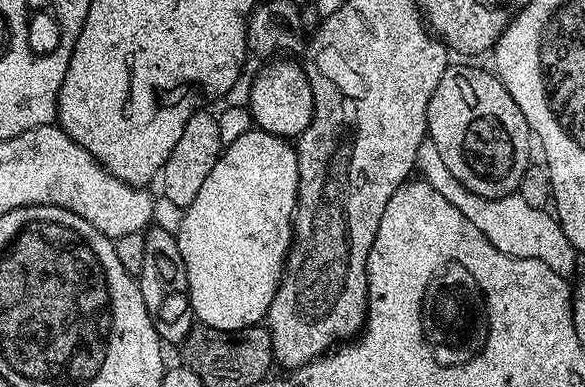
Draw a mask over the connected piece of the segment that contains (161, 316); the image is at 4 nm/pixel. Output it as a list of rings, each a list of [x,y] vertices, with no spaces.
[[[154,227],[146,230],[143,242],[145,263],[137,275],[137,280],[141,299],[145,299],[145,311],[149,311],[149,319],[160,341],[168,346],[178,346],[193,327],[191,301],[187,298],[187,272],[181,259],[179,242],[176,234]]]

